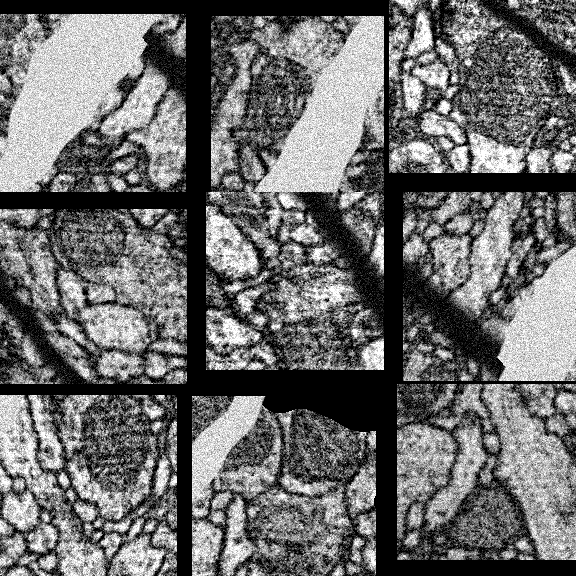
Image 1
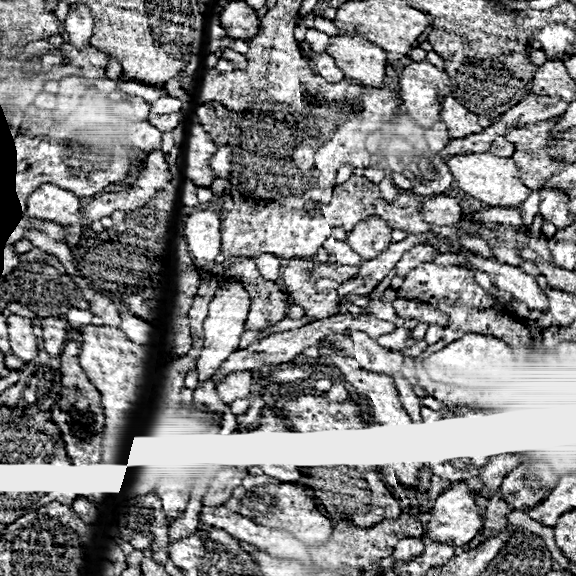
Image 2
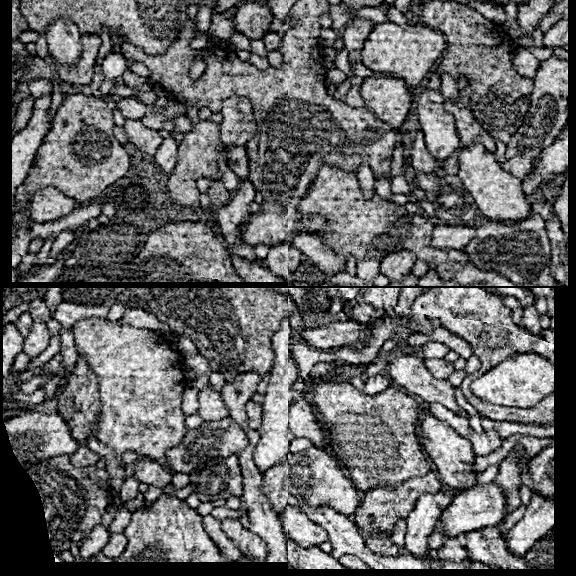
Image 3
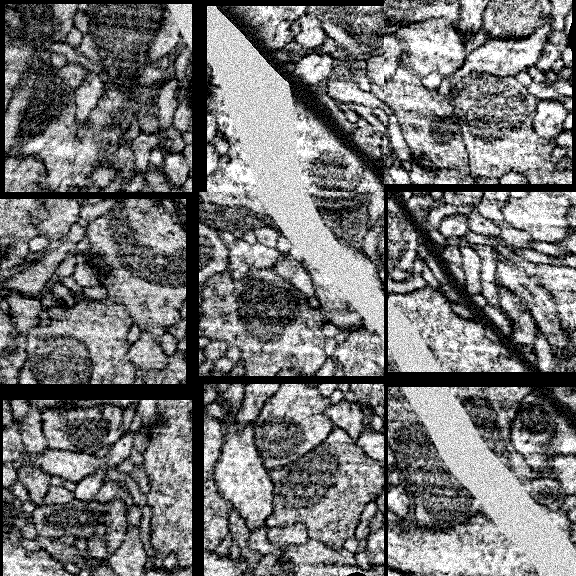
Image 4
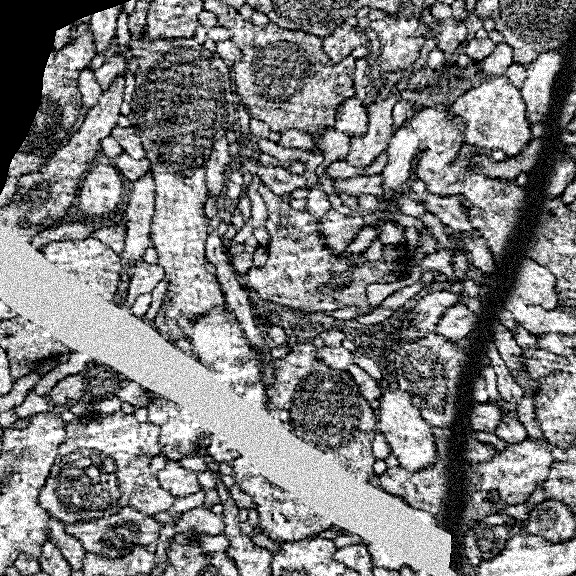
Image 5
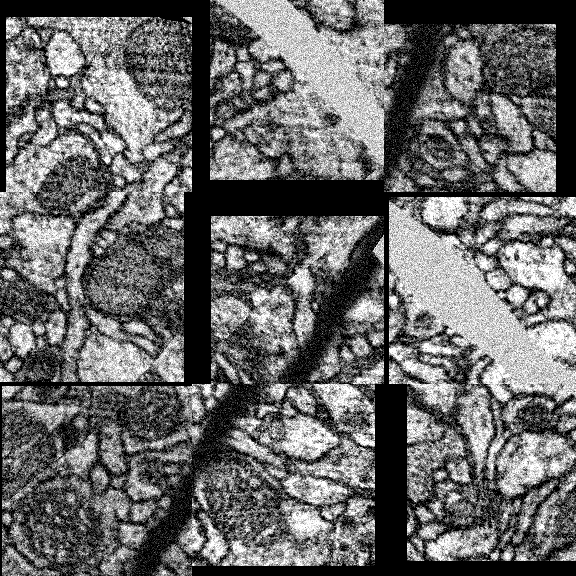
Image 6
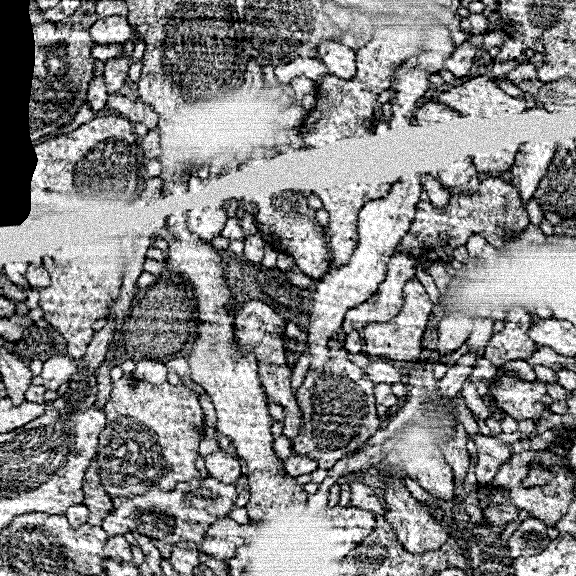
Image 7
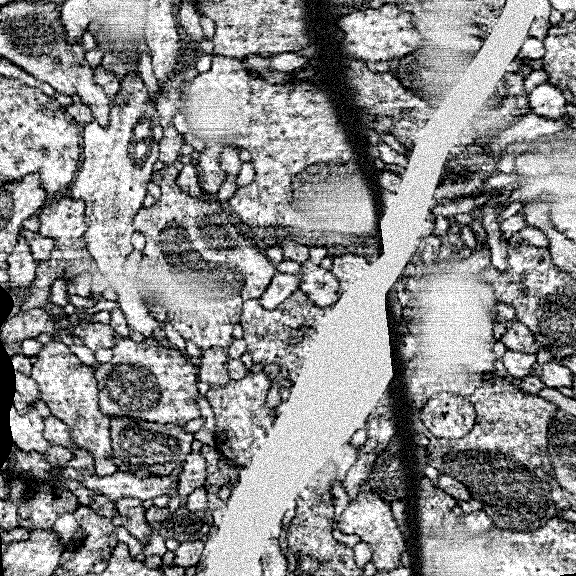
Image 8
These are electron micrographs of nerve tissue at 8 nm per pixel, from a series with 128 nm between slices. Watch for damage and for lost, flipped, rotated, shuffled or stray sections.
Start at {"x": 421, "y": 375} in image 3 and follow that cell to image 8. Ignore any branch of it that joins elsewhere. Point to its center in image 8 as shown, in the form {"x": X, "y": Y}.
{"x": 323, "y": 289}

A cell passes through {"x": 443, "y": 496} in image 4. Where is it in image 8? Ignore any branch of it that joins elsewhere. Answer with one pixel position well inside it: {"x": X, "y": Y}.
{"x": 503, "y": 463}

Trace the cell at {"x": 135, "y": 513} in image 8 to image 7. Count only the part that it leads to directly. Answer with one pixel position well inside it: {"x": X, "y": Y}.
{"x": 98, "y": 499}

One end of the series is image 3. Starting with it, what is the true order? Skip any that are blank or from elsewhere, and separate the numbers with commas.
3, 2, 6, 7, 1, 5, 4, 8

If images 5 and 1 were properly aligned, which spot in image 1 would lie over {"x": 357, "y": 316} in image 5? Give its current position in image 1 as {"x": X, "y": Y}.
{"x": 147, "y": 145}

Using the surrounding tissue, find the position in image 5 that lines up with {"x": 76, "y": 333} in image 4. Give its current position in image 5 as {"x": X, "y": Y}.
{"x": 107, "y": 451}

